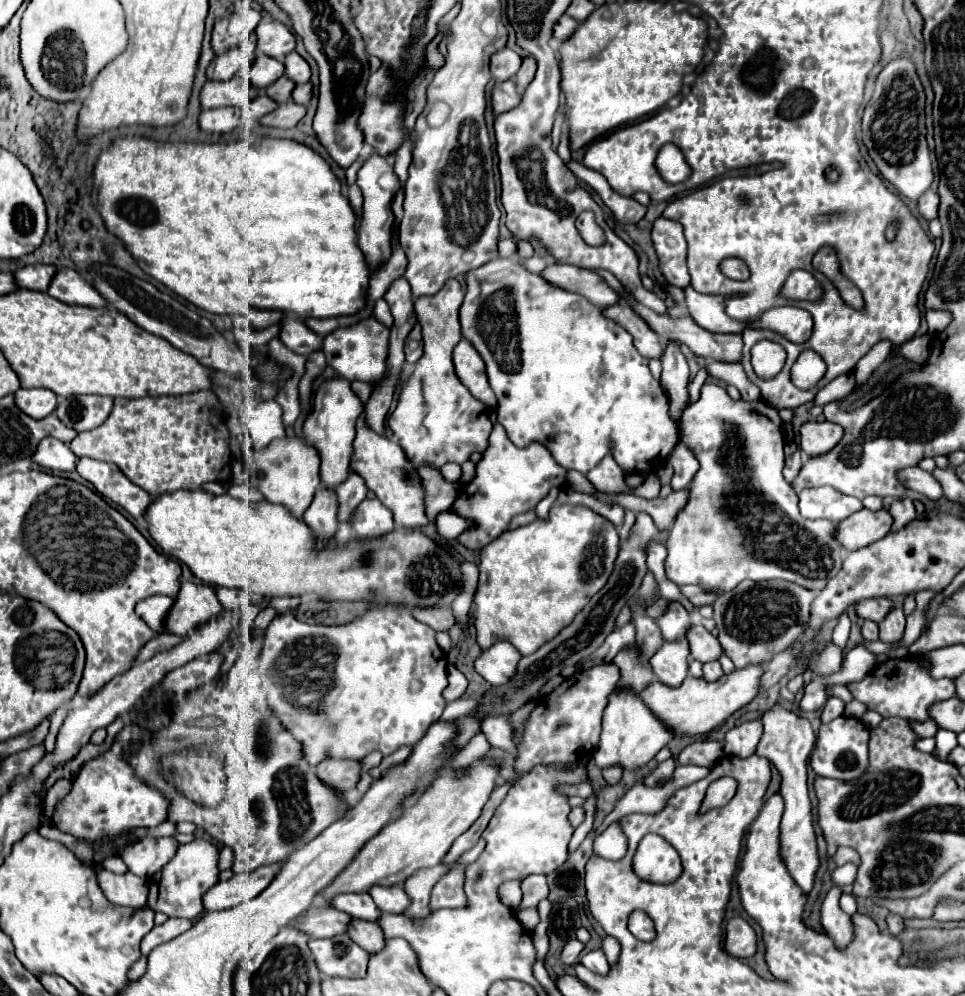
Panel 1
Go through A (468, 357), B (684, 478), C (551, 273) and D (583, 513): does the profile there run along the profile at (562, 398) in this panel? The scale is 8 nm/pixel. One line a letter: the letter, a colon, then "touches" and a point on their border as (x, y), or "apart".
A: touches (485, 368)
B: touches (671, 451)
C: touches (569, 291)
D: apart

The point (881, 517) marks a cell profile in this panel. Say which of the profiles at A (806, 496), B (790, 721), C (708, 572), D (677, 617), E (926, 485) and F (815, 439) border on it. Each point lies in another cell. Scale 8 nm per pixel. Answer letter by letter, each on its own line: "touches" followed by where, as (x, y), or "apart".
A: touches (851, 515)
B: apart
C: touches (838, 538)
D: apart
E: apart
F: apart

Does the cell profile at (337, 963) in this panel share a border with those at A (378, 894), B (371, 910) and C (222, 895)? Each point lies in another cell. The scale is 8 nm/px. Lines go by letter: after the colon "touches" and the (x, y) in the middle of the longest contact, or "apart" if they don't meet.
A: apart
B: apart
C: apart

